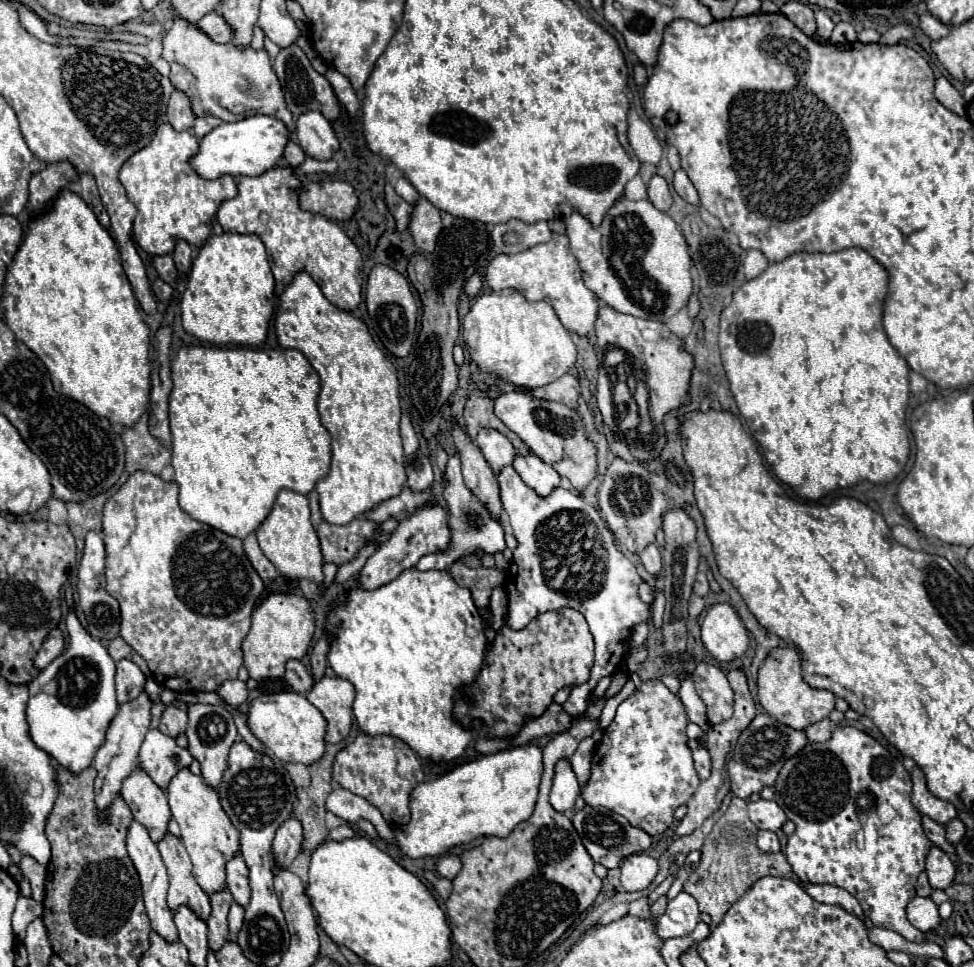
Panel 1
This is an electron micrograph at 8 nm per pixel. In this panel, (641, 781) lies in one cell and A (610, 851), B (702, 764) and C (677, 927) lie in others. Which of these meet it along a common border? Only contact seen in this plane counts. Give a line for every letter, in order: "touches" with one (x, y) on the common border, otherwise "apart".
A: touches (621, 815)
B: touches (694, 767)
C: apart

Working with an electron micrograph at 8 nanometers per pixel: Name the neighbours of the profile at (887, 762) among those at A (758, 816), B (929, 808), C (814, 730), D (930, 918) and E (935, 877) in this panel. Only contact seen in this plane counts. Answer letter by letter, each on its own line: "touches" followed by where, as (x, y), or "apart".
A: touches (781, 808)
B: touches (911, 793)
C: touches (824, 741)
D: touches (908, 919)
E: touches (925, 857)

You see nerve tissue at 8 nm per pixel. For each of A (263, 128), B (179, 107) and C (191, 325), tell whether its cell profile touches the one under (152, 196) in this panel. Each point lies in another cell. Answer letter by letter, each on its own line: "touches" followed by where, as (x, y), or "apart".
A: touches (205, 177)
B: touches (177, 129)
C: touches (206, 240)

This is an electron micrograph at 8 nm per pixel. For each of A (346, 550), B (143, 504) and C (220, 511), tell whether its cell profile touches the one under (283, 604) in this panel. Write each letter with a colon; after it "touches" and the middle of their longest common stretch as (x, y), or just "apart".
A: apart
B: touches (247, 633)
C: apart

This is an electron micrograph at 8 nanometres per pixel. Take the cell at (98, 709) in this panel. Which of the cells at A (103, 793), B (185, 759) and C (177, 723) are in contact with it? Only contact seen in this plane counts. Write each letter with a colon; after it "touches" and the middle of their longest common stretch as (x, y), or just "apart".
A: touches (104, 734)
B: apart
C: apart

